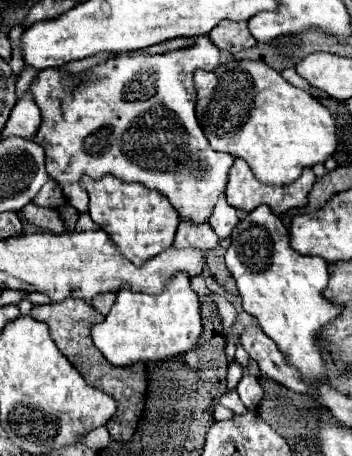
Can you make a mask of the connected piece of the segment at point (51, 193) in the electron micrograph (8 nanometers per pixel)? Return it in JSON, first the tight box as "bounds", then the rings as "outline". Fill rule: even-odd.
{"bounds":[32,178,66,208],"outline":[[[52,178],[46,180],[46,184],[40,188],[40,192],[32,198],[32,202],[36,206],[52,206],[52,208],[60,208],[66,204],[66,198],[62,194],[60,184],[52,182]]]}

